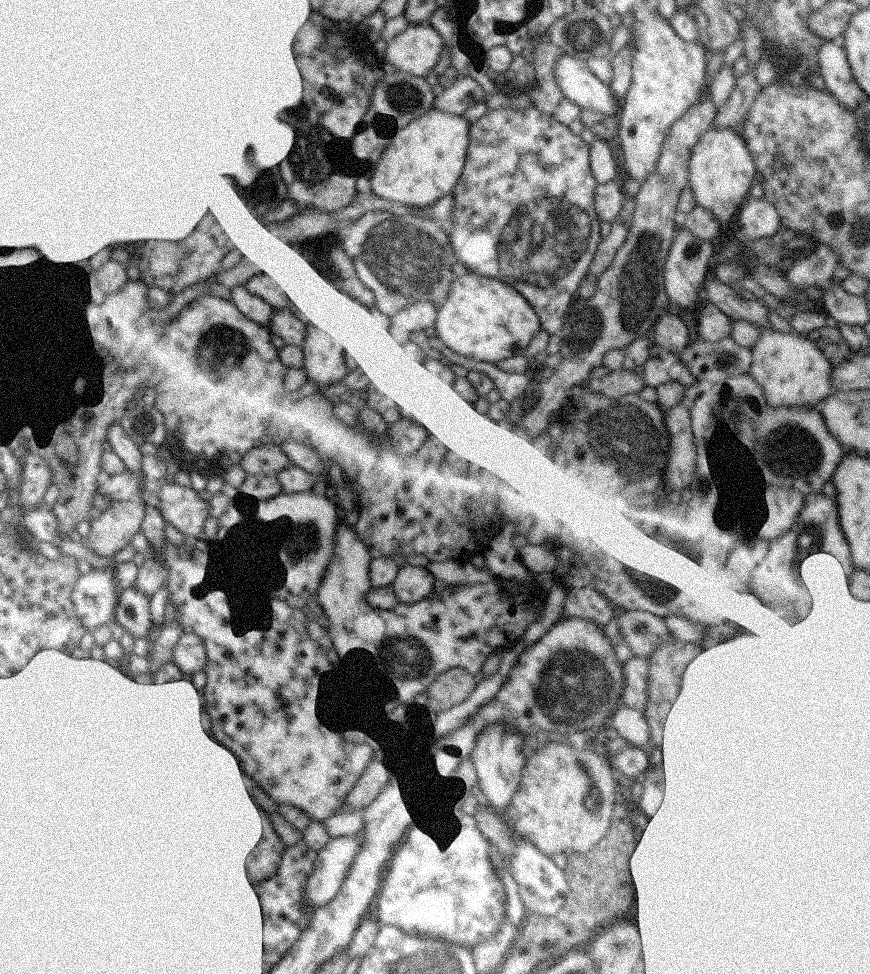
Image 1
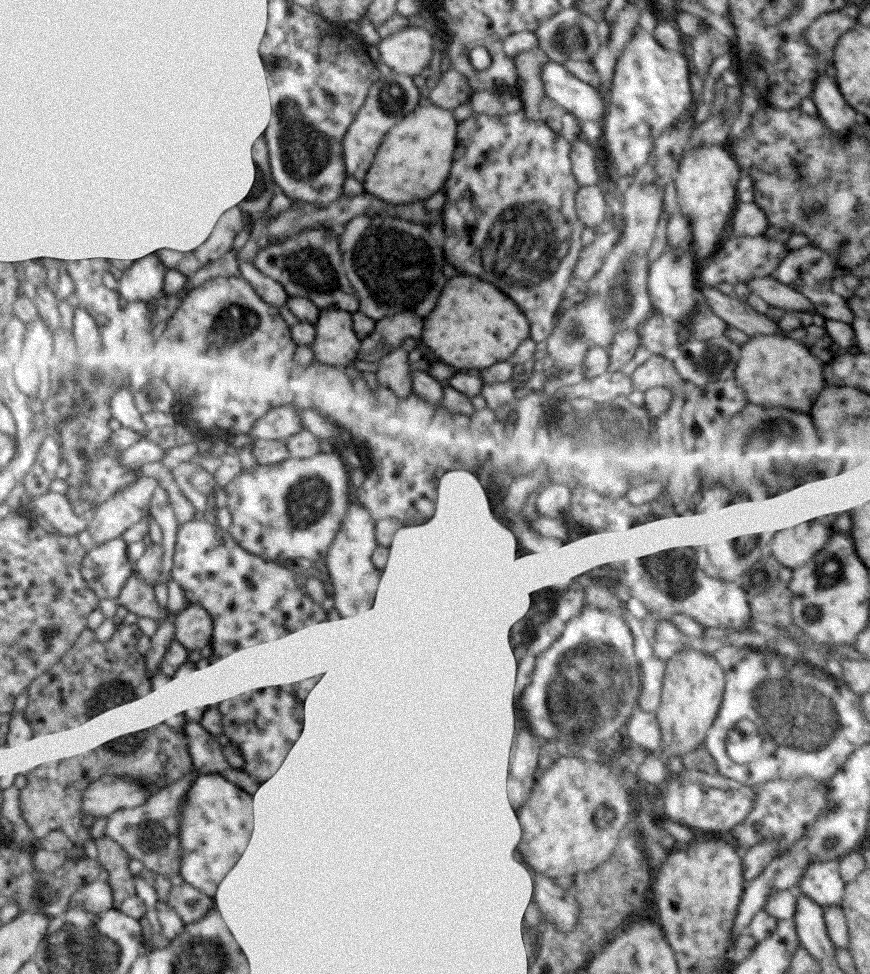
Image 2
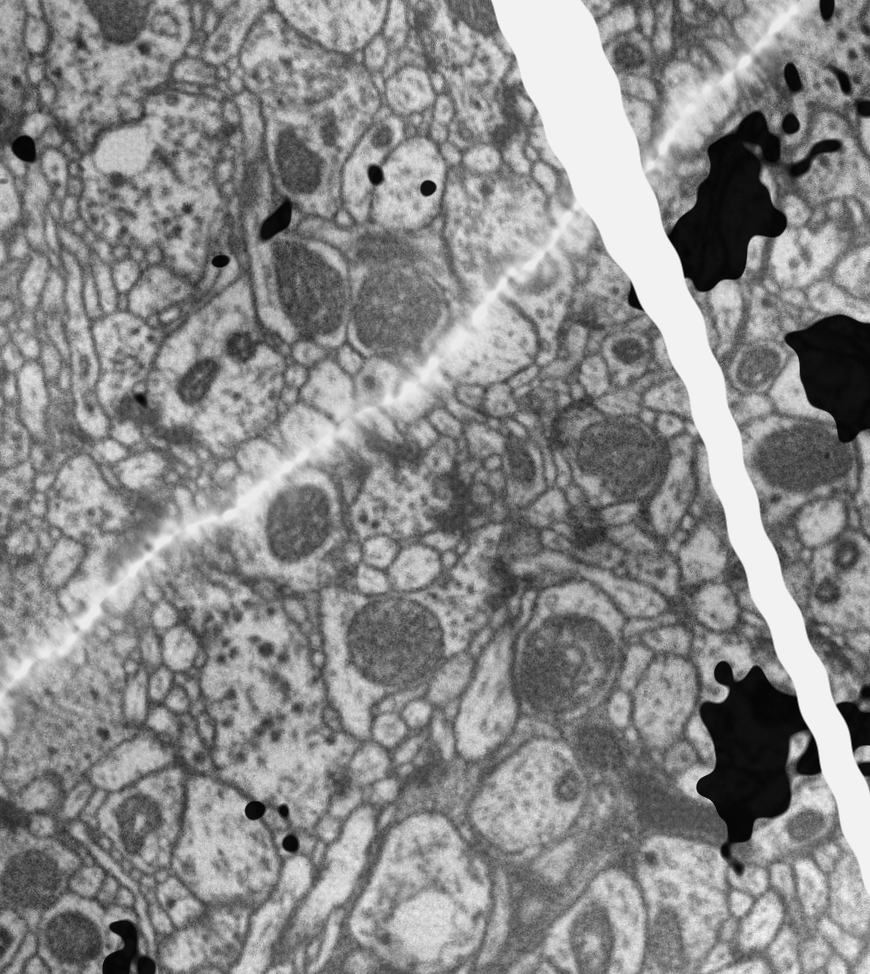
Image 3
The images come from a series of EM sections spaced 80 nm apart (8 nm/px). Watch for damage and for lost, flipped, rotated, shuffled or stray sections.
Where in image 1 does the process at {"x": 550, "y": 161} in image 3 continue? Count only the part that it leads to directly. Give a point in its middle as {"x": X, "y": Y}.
{"x": 579, "y": 85}

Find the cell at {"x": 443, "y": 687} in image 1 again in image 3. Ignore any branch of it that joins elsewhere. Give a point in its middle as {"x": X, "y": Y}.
{"x": 450, "y": 682}

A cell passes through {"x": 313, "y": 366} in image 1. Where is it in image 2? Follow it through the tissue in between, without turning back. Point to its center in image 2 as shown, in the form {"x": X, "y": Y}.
{"x": 334, "y": 344}

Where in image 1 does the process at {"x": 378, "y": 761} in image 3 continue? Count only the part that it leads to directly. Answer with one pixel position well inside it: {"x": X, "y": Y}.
{"x": 372, "y": 782}

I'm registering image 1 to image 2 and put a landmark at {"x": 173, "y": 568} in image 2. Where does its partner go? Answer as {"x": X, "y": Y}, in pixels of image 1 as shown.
{"x": 169, "y": 596}

